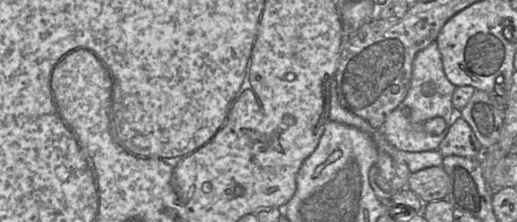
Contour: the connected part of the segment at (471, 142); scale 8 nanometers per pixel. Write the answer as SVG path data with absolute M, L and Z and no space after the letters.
M456 115L456 120L439 145L438 151L443 157L457 155L467 158L480 158L483 148L470 125Z

